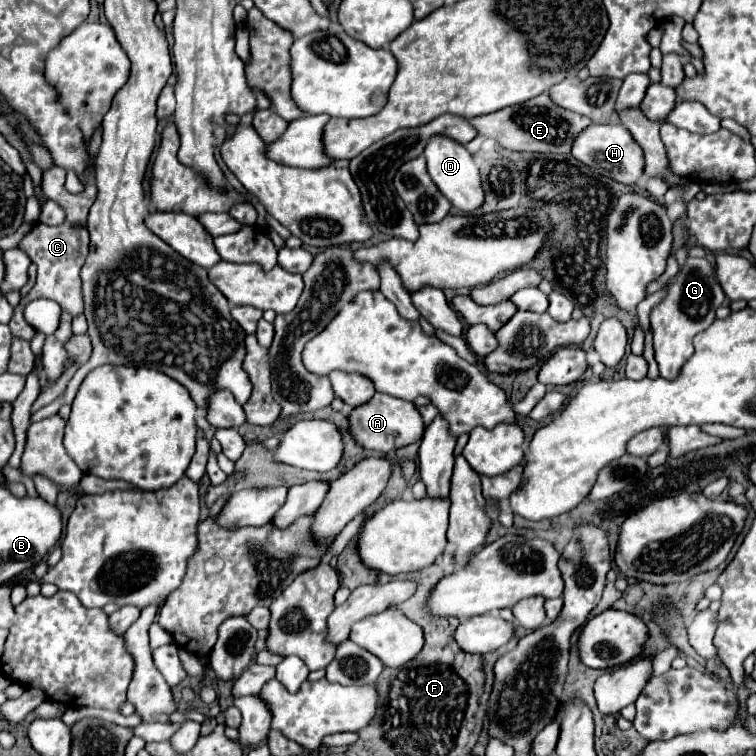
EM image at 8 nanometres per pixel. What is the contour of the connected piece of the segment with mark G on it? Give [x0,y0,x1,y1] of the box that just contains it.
[650,256,724,380]

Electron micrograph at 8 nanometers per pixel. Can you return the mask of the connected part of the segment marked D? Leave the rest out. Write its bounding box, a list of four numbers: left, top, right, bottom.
[424,136,484,214]

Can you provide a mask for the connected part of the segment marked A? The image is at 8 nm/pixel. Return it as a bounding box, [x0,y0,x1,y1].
[348,392,424,454]

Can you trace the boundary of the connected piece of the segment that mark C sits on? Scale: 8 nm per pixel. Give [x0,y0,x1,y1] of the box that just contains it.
[10,166,96,342]

